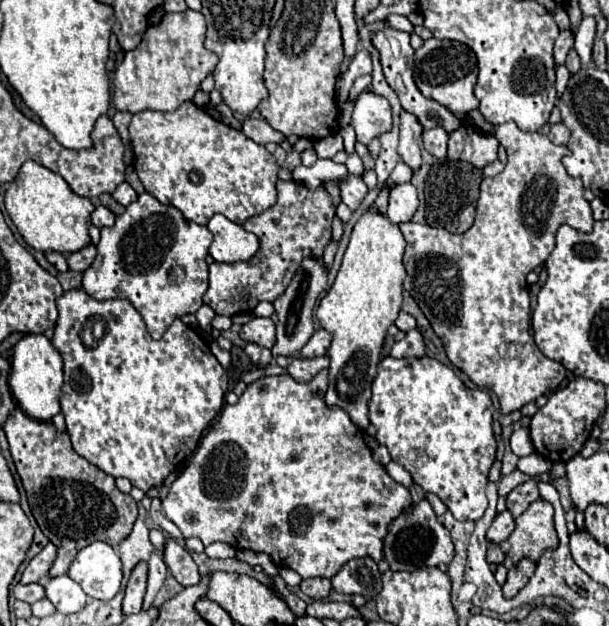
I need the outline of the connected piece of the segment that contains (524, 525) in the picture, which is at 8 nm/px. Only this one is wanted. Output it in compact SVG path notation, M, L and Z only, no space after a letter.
M538 499L516 519L516 529L508 537L508 557L512 559L512 563L518 563L522 557L528 557L536 563L546 549L558 547L552 517L552 505L548 501Z

